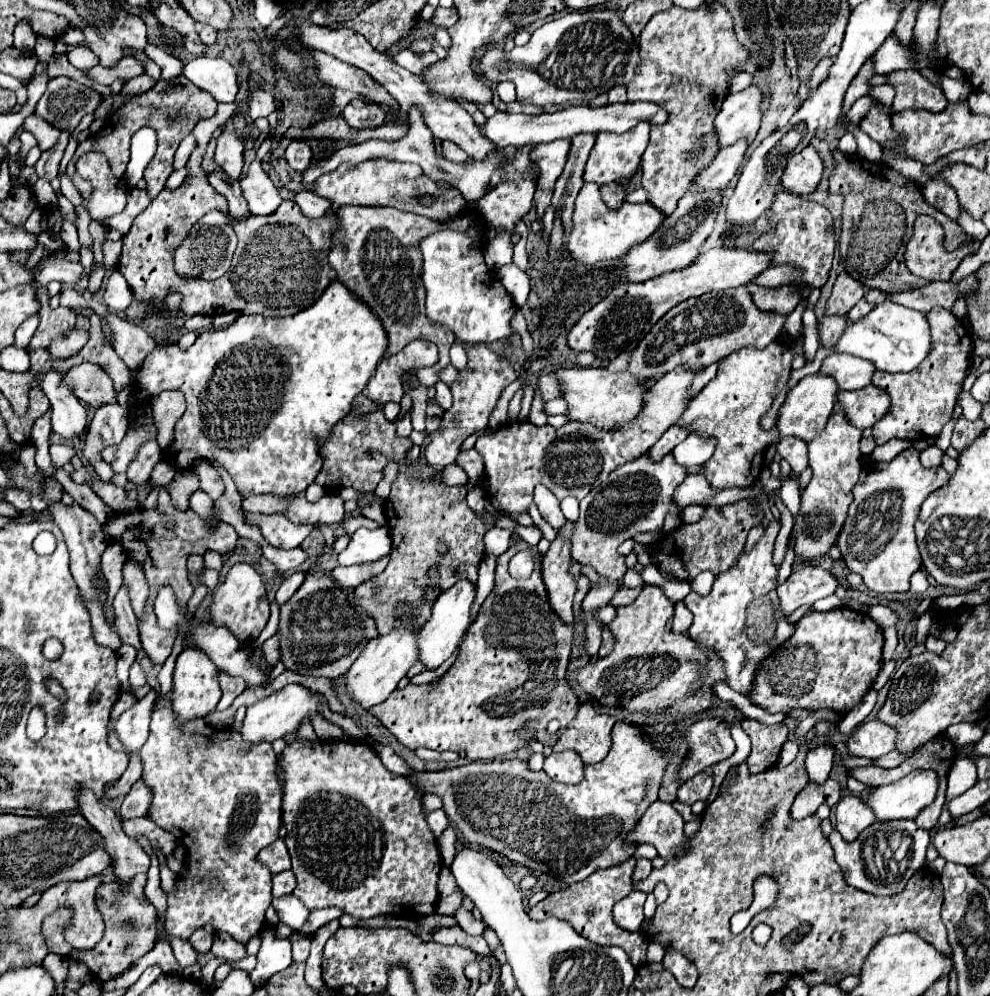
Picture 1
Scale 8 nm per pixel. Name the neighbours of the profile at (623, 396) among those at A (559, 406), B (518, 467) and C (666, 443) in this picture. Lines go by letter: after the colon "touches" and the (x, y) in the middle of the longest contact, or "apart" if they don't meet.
A: touches (567, 404)
B: touches (624, 424)
C: apart

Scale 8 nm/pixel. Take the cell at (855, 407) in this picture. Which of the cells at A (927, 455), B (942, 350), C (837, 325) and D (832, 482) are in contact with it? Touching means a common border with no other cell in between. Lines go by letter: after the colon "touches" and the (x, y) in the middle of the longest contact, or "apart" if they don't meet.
A: apart
B: touches (889, 398)
C: apart
D: touches (849, 419)

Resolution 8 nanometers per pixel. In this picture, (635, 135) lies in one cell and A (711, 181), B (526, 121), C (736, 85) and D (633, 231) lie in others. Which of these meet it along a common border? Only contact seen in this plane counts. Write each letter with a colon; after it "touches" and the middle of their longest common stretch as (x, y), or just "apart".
A: apart
B: touches (624, 131)
C: apart
D: touches (593, 182)

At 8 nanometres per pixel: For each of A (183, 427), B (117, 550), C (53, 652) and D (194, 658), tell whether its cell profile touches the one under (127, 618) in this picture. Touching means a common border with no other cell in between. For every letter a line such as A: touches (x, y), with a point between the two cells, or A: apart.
A: apart
B: touches (113, 601)
C: apart
D: apart

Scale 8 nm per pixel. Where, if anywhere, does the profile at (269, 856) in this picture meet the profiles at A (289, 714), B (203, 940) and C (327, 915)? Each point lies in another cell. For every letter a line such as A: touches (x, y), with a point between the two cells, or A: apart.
A: apart
B: apart
C: apart

